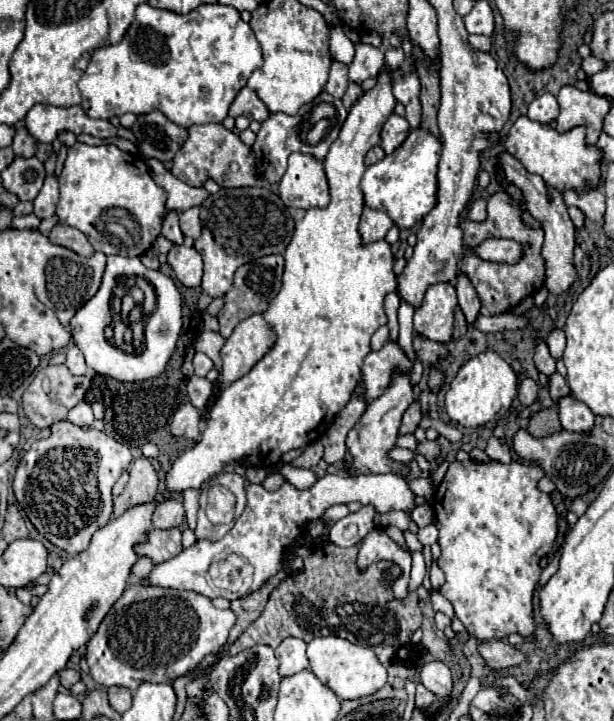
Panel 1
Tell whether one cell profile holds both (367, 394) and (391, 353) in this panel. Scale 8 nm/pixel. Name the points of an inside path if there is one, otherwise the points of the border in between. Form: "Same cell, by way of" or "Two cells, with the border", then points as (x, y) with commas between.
Same cell, by way of (385, 375)

